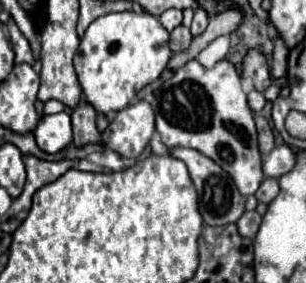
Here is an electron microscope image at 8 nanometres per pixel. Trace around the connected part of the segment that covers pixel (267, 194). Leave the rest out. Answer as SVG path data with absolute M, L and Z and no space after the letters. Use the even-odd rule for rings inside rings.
M264 179L262 185L260 185L260 189L256 191L256 199L258 199L260 203L266 203L266 205L268 205L268 203L278 195L278 191L280 191L278 179Z

